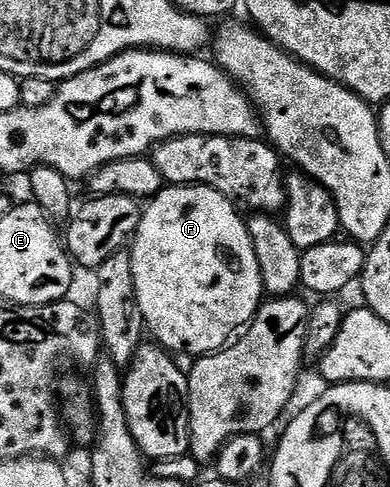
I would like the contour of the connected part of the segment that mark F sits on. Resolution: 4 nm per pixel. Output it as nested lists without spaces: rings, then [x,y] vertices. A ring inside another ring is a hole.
[[[204,184],[167,186],[156,196],[151,197],[149,203],[143,208],[143,217],[129,245],[129,251],[133,262],[133,282],[137,286],[137,302],[141,306],[146,331],[150,335],[152,332],[156,336],[152,337],[172,354],[184,352],[185,355],[191,356],[190,358],[198,358],[208,356],[211,352],[218,352],[220,348],[226,348],[228,344],[232,343],[236,334],[242,333],[246,329],[256,312],[259,311],[260,304],[264,303],[265,293],[261,278],[261,266],[257,262],[257,250],[253,250],[253,242],[247,229],[247,220],[231,201],[225,199],[217,190]]]

